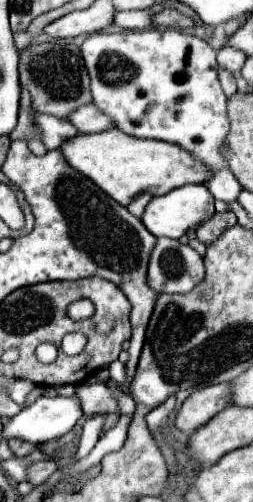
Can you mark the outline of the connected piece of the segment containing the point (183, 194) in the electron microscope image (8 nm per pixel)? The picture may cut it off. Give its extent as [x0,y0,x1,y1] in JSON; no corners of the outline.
[142,185,214,239]

